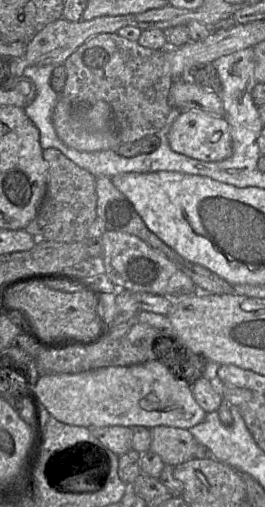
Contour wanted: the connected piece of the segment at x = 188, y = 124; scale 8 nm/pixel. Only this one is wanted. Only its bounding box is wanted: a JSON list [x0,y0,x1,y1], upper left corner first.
[167,111,232,162]

